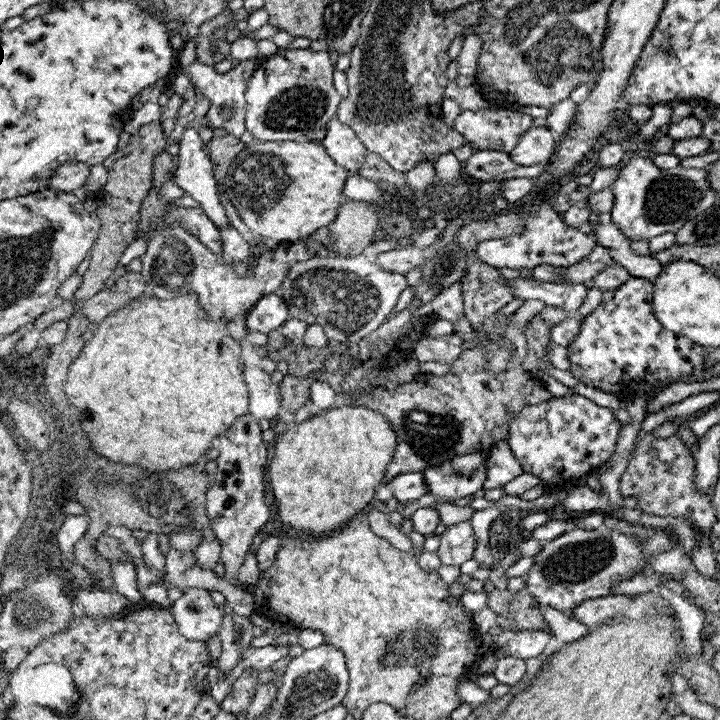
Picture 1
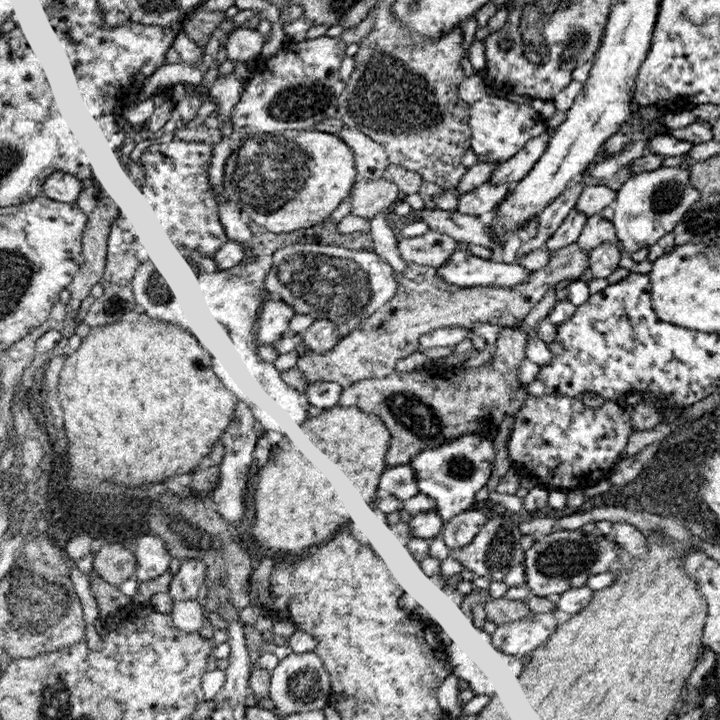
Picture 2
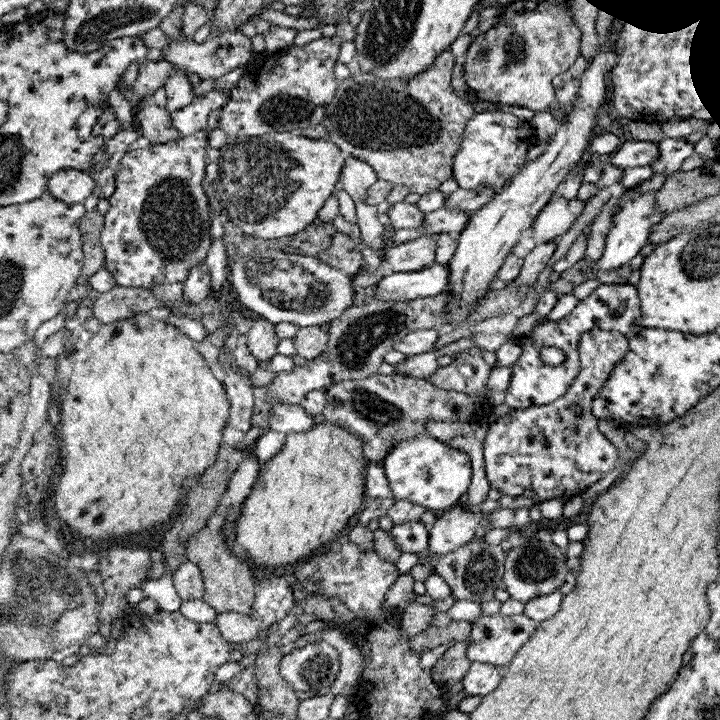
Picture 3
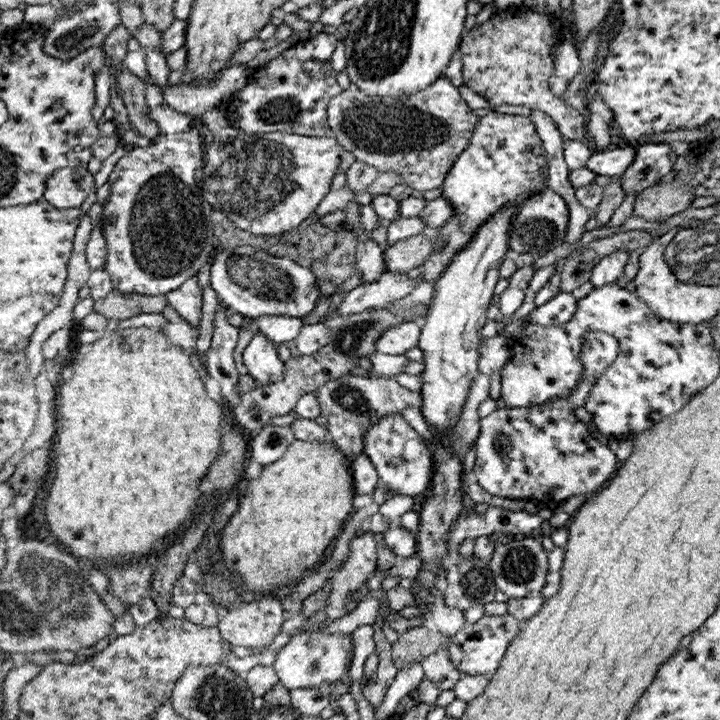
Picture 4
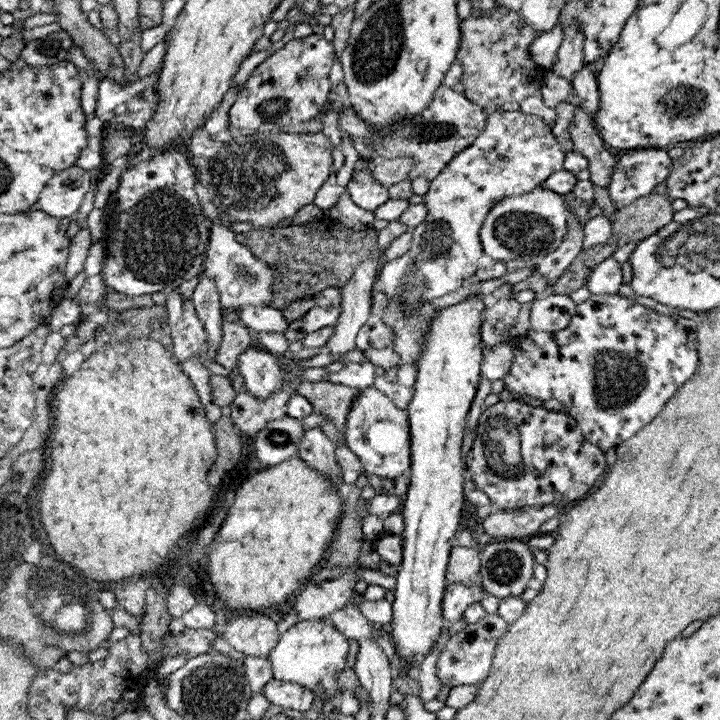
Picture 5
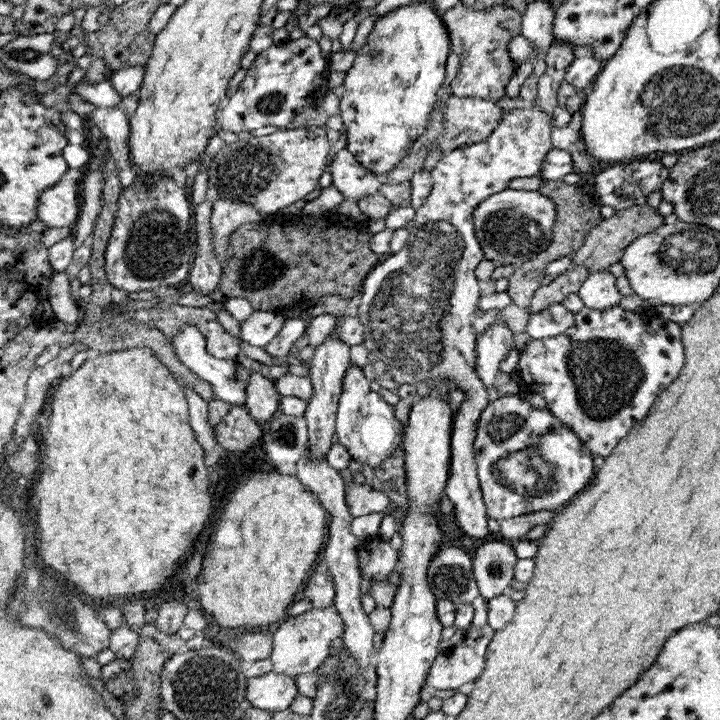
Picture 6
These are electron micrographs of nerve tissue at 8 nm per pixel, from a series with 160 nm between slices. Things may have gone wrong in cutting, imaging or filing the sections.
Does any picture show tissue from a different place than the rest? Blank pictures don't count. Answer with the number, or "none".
none

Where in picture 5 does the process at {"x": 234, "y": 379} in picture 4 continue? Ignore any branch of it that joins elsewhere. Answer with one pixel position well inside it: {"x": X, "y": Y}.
{"x": 207, "y": 300}

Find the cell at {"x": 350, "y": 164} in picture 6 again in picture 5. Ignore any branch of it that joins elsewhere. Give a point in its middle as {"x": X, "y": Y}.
{"x": 366, "y": 192}

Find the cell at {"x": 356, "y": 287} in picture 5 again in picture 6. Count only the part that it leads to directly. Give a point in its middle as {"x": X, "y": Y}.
{"x": 327, "y": 370}

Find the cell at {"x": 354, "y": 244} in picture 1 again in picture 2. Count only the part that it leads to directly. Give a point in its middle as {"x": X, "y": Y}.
{"x": 372, "y": 197}

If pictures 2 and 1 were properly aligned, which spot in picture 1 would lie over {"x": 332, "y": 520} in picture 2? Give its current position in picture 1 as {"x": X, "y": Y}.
{"x": 339, "y": 515}

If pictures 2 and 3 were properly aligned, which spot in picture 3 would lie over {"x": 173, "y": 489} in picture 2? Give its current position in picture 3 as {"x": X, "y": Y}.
{"x": 178, "y": 485}

